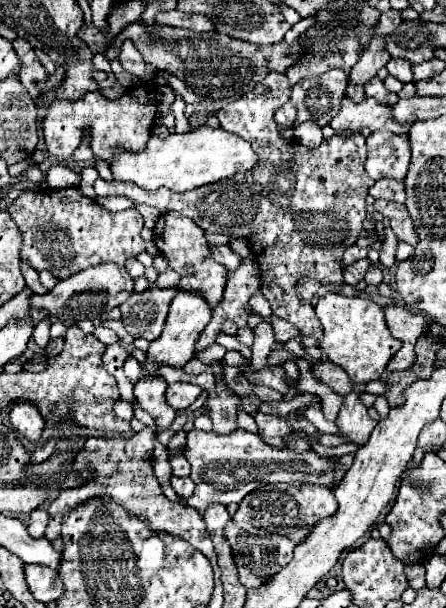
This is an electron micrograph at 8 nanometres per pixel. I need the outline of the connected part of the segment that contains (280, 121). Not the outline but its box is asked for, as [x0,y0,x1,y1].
[275,101,295,127]

